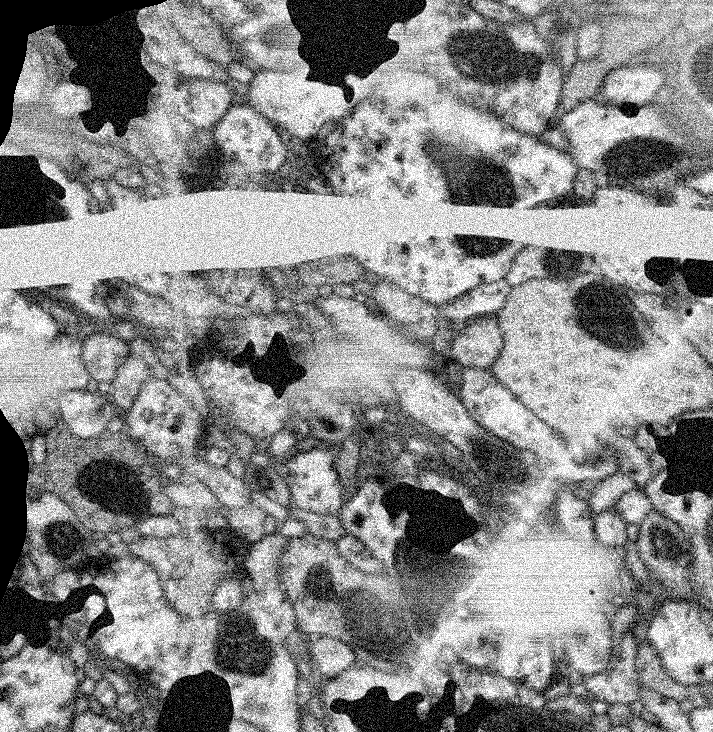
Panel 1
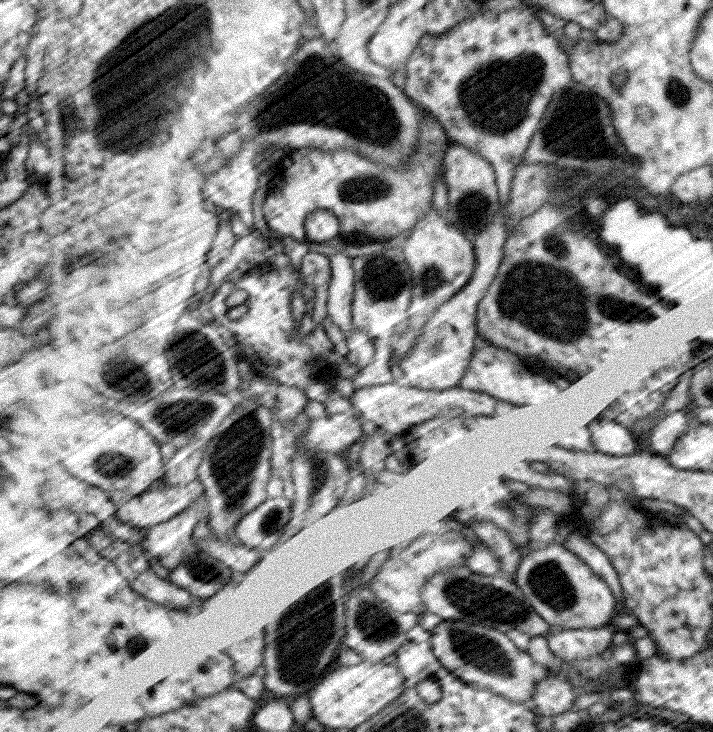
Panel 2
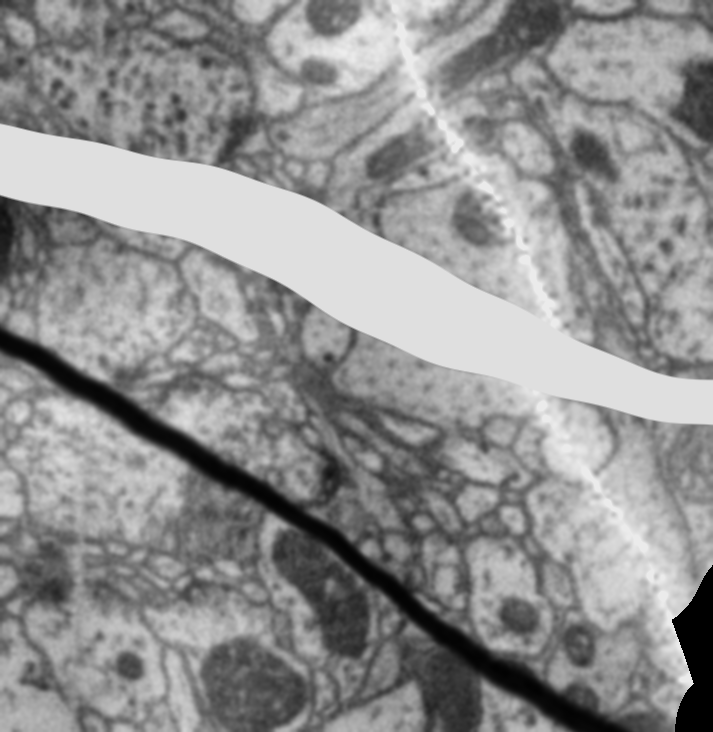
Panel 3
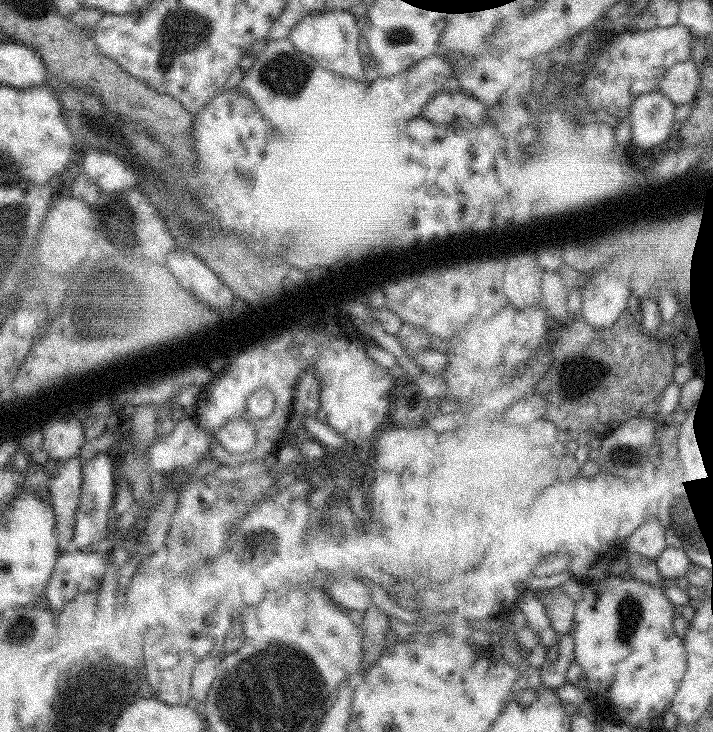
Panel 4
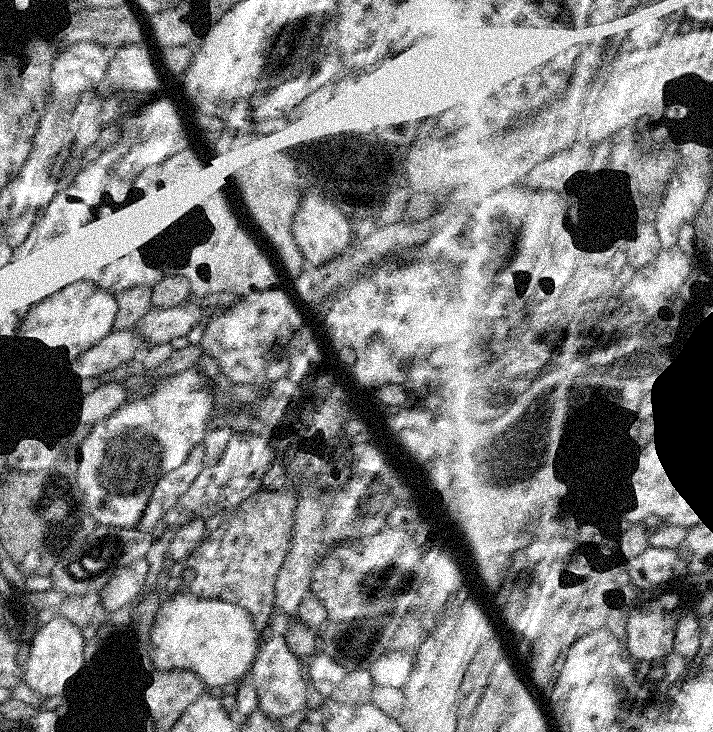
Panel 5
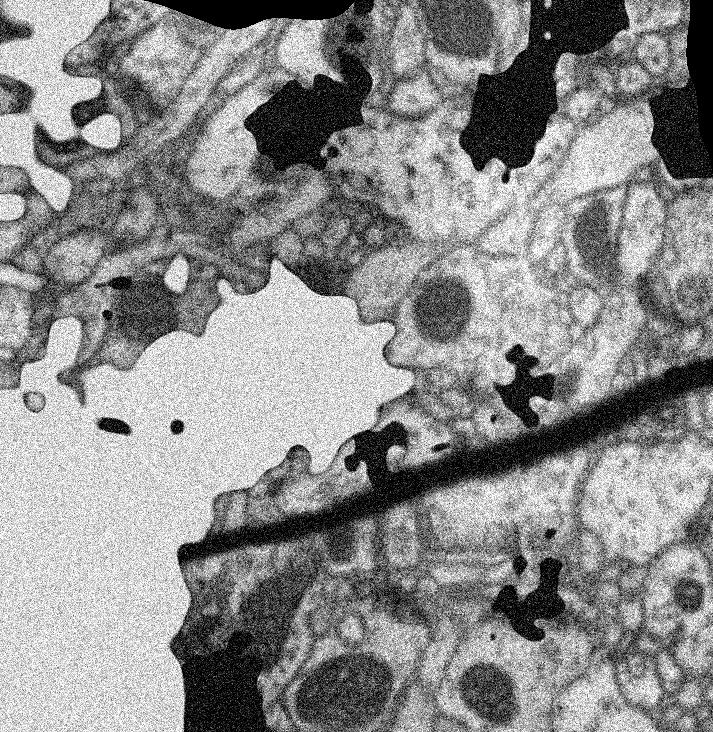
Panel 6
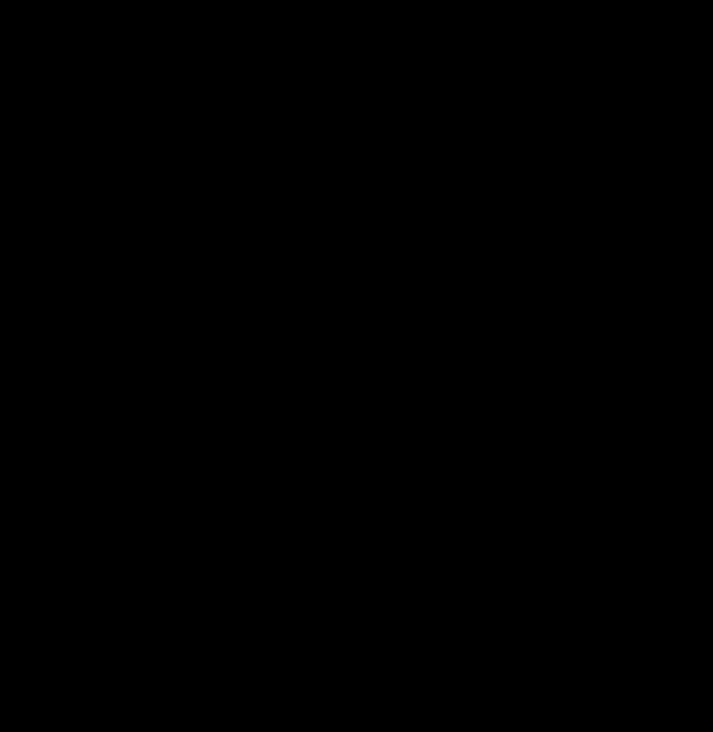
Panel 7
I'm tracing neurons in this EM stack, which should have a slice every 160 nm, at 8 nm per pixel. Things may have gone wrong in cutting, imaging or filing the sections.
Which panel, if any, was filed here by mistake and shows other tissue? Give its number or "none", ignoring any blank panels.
2

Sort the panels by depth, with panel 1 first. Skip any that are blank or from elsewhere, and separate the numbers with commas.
1, 4, 3, 6, 5

